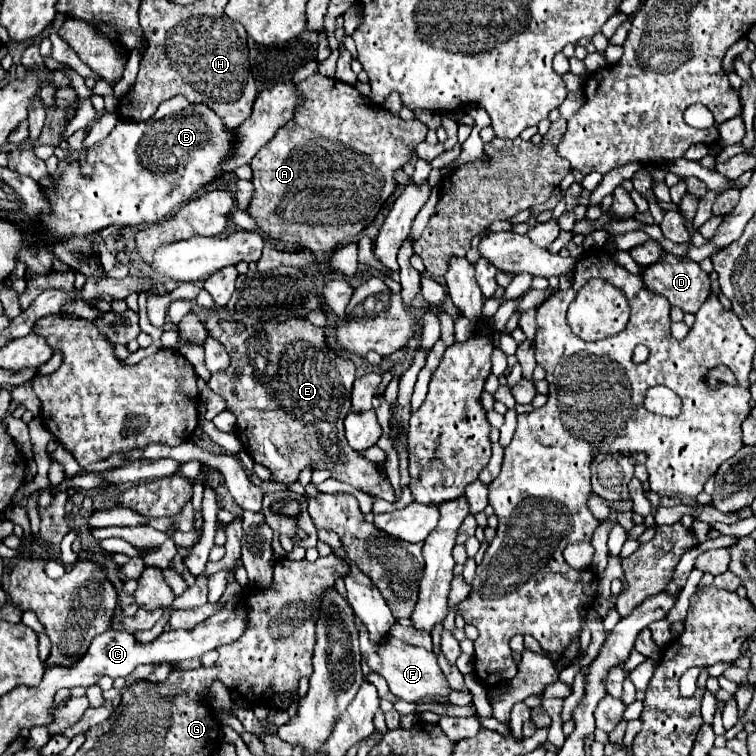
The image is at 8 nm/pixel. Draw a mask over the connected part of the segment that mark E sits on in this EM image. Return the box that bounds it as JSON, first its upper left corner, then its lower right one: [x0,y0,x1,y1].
[203,316,395,502]

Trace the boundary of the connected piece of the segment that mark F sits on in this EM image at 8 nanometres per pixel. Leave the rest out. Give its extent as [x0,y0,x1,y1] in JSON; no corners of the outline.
[359,624,451,704]

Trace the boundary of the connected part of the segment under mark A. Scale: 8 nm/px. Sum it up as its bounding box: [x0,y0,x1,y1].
[249,74,427,256]

